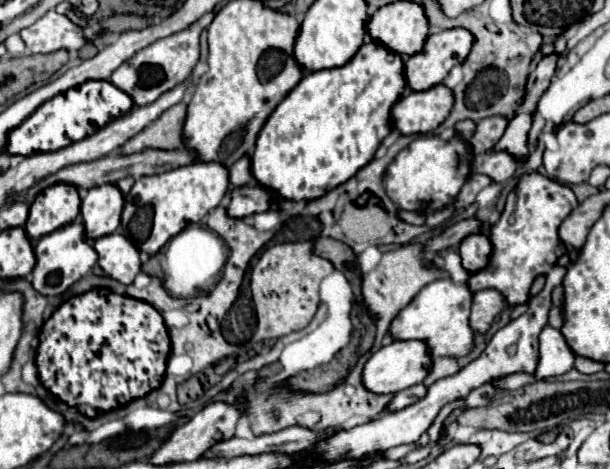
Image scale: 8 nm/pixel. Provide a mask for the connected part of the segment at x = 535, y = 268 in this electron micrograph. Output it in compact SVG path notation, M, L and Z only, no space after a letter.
M540 173L522 175L514 191L508 193L500 219L490 227L488 237L492 241L492 253L484 269L470 273L466 281L470 291L496 289L506 297L508 305L526 303L532 281L538 275L548 275L566 253L566 245L558 237L558 227L576 205L578 201L570 187L558 185Z

